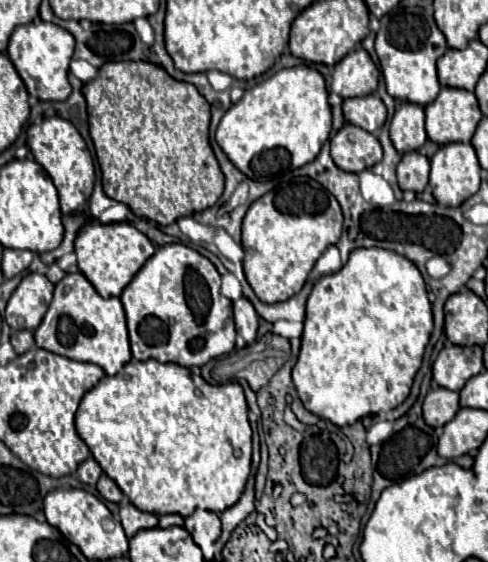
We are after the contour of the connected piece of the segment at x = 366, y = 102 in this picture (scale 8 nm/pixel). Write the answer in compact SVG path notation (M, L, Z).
M369 94L361 98L347 98L343 102L343 114L349 124L359 126L371 134L375 134L387 118L385 104L381 102L377 94Z

